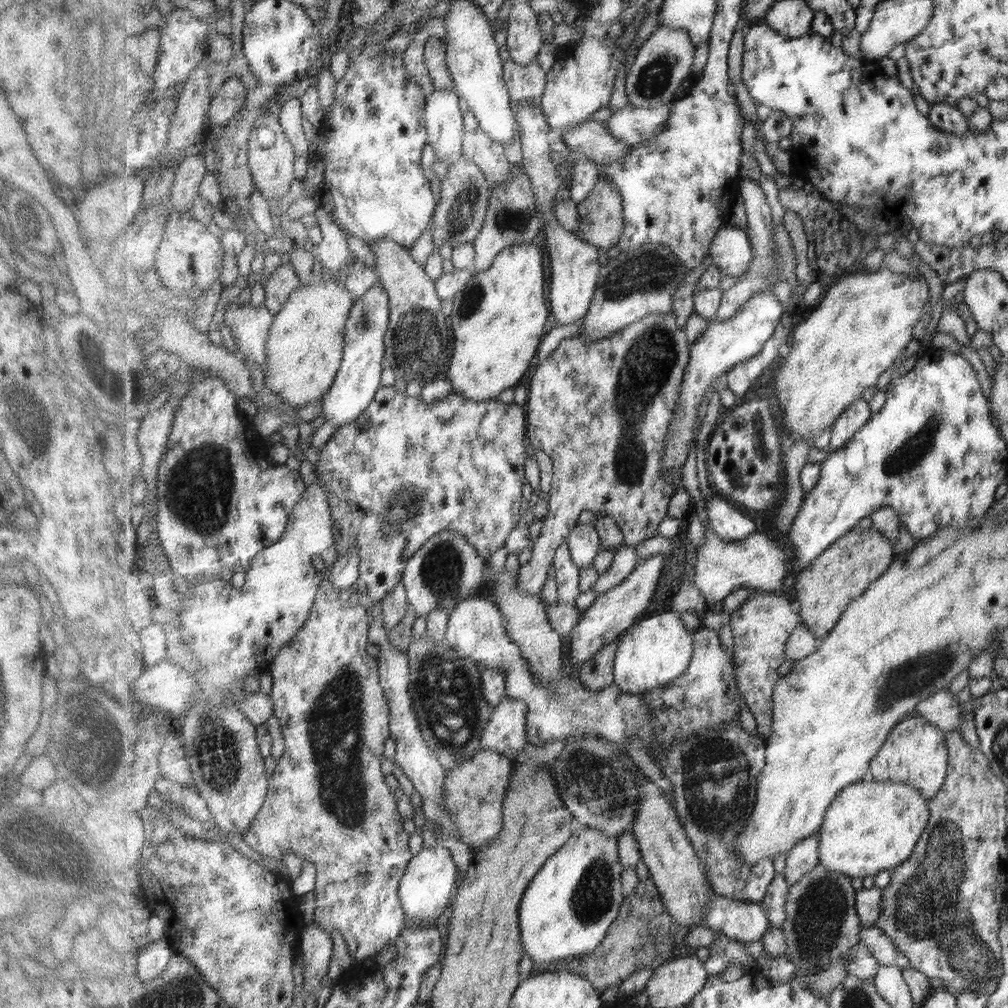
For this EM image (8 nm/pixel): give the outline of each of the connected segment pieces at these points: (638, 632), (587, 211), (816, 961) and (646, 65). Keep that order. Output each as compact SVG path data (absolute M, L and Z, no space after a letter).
M677 611L663 612L657 615L648 615L631 628L625 630L620 638L619 650L617 650L617 658L615 658L615 673L614 683L621 688L621 690L628 693L639 695L655 688L665 688L667 684L677 681L680 677L686 674L686 671L691 664L693 658L693 639L694 631L690 631L683 623L680 613Z
M607 179L599 180L591 189L589 196L578 204L578 208L581 215L581 224L579 224L579 230L575 233L579 237L599 247L603 254L609 248L618 246L619 240L623 236L623 230L625 230L626 214L624 213L621 191L617 189L617 185L613 181L607 181Z
M819 863L798 883L790 886L786 903L787 919L783 924L784 934L788 945L788 958L797 966L795 979L801 986L815 990L821 998L829 1001L831 992L849 976L845 969L846 955L862 942L862 923L856 910L857 891L850 876L838 874L828 870L823 863Z
M659 27L639 48L633 66L626 76L626 91L629 102L639 108L653 108L669 105L675 92L685 80L692 80L693 64L697 48L691 35L683 27Z

